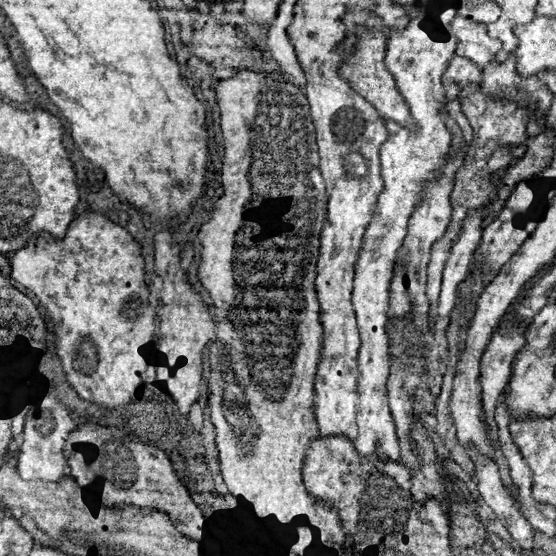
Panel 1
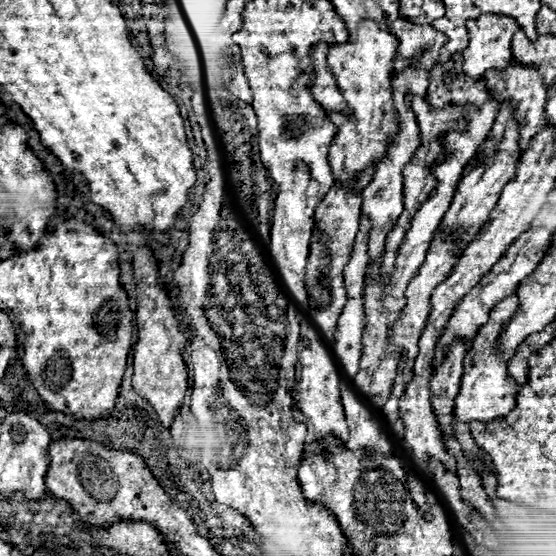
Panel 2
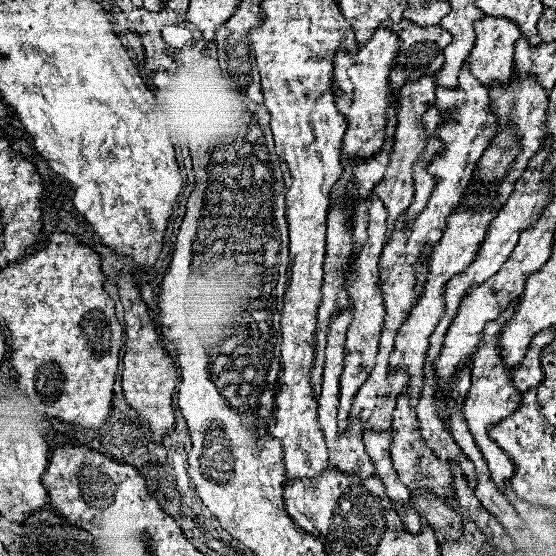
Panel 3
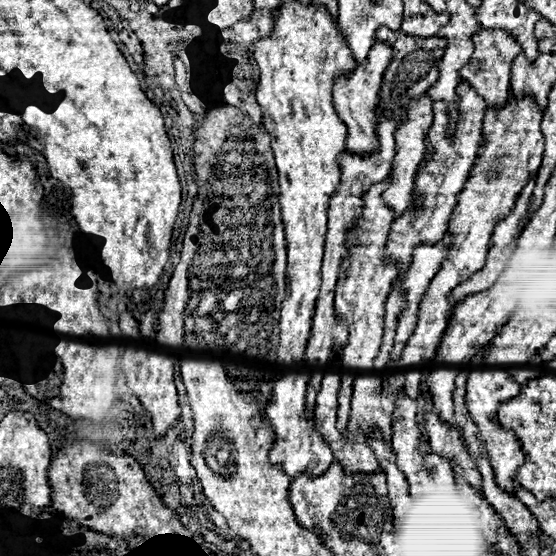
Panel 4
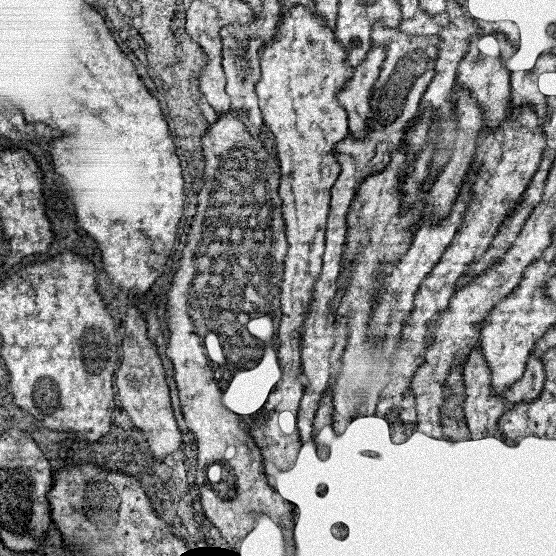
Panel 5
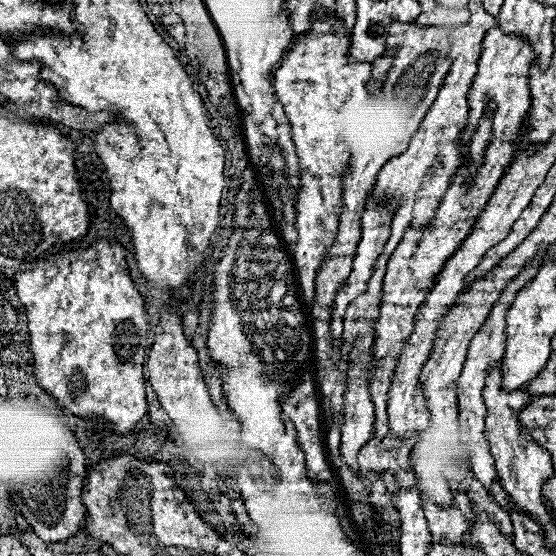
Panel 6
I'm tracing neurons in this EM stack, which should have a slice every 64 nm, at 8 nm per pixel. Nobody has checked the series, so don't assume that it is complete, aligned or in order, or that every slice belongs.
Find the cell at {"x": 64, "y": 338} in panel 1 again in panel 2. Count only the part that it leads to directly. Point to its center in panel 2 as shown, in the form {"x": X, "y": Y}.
{"x": 78, "y": 327}

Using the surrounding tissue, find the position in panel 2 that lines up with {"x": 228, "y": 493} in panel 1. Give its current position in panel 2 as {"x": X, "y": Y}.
{"x": 216, "y": 489}

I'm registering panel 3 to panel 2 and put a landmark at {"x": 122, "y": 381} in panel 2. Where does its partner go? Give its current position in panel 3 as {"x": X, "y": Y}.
{"x": 115, "y": 385}

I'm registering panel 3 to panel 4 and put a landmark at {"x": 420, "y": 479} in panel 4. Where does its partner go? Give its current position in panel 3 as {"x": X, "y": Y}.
{"x": 418, "y": 492}

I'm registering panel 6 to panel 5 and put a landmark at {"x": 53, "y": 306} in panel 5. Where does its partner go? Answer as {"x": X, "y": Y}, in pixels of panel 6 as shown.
{"x": 86, "y": 288}

